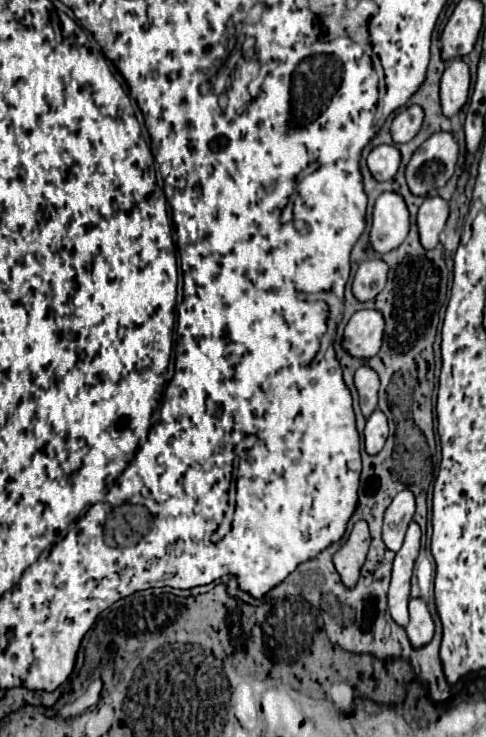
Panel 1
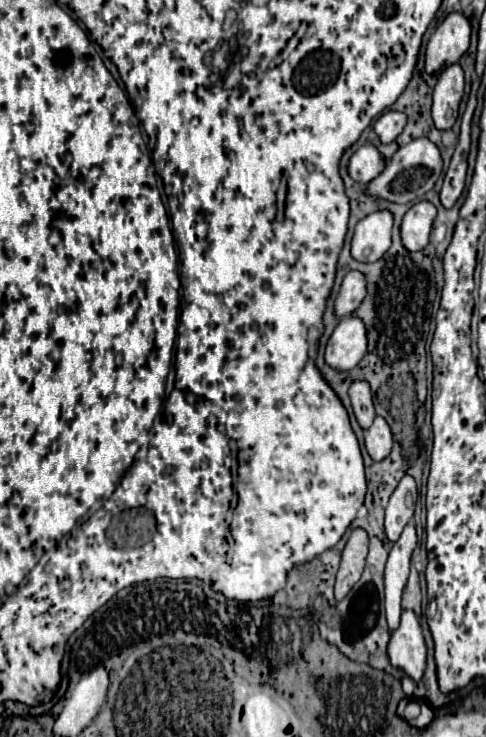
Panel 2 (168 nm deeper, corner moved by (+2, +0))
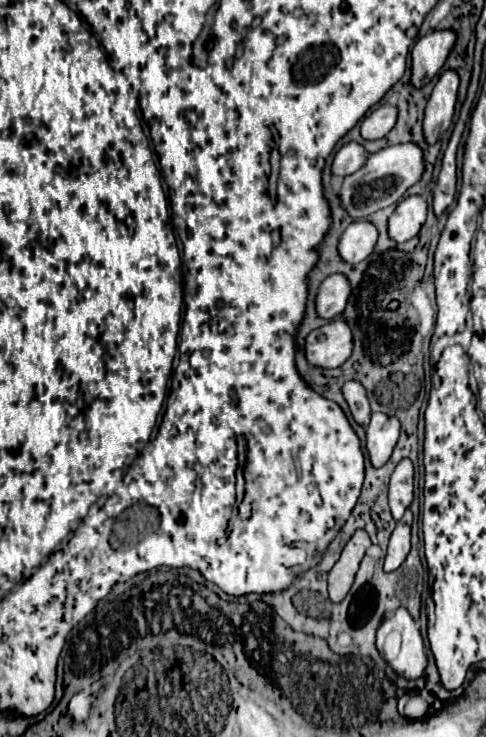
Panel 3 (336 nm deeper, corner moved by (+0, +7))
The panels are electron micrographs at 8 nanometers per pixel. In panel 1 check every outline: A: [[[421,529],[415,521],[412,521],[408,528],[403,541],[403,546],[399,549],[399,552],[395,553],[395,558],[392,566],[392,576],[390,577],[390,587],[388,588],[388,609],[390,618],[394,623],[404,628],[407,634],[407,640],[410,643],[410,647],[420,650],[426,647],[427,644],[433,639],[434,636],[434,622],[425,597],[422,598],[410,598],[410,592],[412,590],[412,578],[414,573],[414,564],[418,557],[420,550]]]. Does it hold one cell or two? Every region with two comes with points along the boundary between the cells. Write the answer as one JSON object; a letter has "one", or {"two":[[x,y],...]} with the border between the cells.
{"A":{"two":[[410,598],[407,603],[409,620],[405,628]]}}

